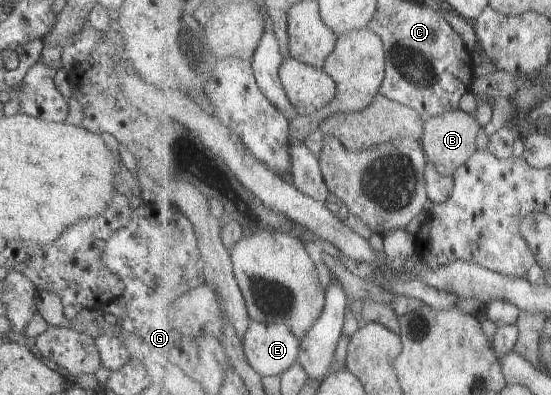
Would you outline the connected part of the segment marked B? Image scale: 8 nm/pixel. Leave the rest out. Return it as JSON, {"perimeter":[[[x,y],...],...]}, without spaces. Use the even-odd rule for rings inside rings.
{"perimeter":[[[461,108],[434,117],[427,121],[426,128],[426,134],[422,139],[425,142],[430,160],[442,174],[450,176],[455,175],[458,169],[466,165],[470,158],[480,150],[478,138],[480,138],[480,133],[485,126],[480,124],[476,114]]]}

